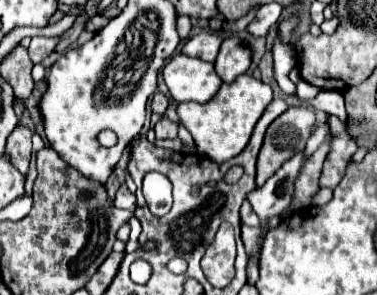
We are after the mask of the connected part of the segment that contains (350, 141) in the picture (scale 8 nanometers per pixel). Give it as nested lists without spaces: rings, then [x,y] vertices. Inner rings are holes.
[[[327,119],[333,139],[331,139],[331,151],[323,163],[323,173],[321,173],[321,187],[331,187],[335,189],[337,183],[341,181],[341,177],[345,175],[345,169],[351,161],[351,157],[355,155],[355,151],[359,149],[357,139],[353,139],[353,135],[349,135],[347,131],[343,131],[343,123],[339,119]]]

